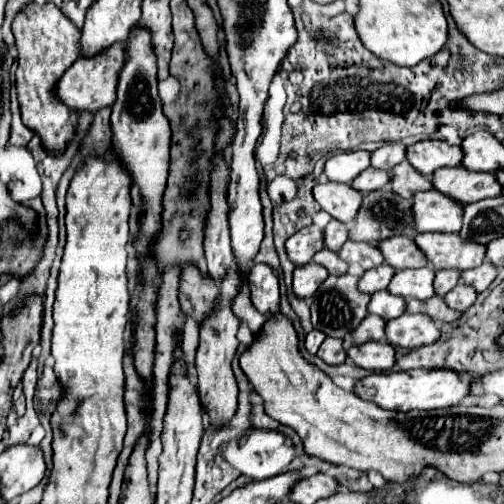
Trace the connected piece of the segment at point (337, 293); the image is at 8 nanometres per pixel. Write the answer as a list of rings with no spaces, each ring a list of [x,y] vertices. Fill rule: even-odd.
[[[330,275],[318,287],[318,291],[308,299],[314,329],[320,329],[330,337],[340,337],[342,339],[362,323],[362,319],[368,315],[370,295],[366,295],[358,289],[358,281],[360,281],[360,277],[352,277],[352,275],[340,275],[340,277]]]

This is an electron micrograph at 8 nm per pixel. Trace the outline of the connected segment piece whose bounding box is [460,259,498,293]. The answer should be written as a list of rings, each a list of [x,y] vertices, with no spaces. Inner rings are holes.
[[[486,259],[480,267],[464,271],[460,279],[462,279],[462,283],[472,285],[478,293],[482,293],[482,291],[484,291],[484,289],[488,289],[488,285],[496,279],[496,275],[498,275],[498,269],[496,269],[496,267]]]

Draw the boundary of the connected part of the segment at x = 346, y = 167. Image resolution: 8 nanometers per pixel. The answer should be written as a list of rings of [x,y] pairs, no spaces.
[[[370,151],[336,153],[326,161],[324,175],[336,183],[352,183],[368,167],[370,167]]]

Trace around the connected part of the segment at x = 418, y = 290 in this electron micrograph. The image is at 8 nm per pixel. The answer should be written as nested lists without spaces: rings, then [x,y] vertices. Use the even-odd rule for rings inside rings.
[[[432,265],[428,267],[420,267],[420,269],[412,269],[412,271],[396,271],[392,283],[388,285],[388,291],[394,295],[400,295],[404,299],[420,299],[420,301],[428,301],[430,297],[434,297],[434,269]]]

